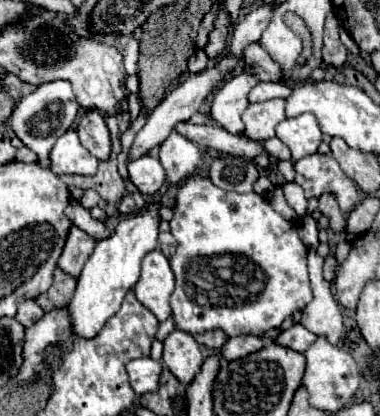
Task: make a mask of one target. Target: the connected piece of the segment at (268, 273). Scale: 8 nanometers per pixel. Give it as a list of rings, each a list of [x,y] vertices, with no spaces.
[[[206,175],[188,177],[176,193],[174,217],[170,233],[178,247],[170,257],[170,267],[176,275],[176,289],[170,297],[176,329],[190,335],[222,329],[228,337],[256,335],[262,337],[270,329],[278,329],[284,319],[304,309],[312,299],[312,287],[306,269],[308,249],[298,235],[296,223],[274,211],[268,197],[258,193],[230,193],[216,187]]]

